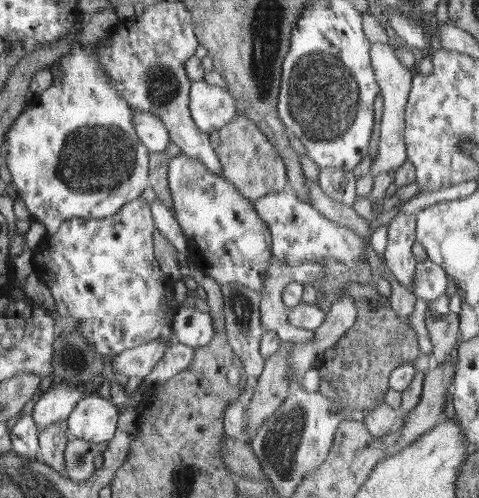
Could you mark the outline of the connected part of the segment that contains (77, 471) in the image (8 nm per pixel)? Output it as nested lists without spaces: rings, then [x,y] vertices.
[[[77,438],[69,439],[65,449],[65,475],[74,481],[89,480],[93,476],[93,460],[107,449],[107,442],[97,444]]]

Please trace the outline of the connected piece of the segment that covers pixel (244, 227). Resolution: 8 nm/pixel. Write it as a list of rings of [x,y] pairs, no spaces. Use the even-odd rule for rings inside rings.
[[[179,154],[170,160],[168,182],[172,188],[176,218],[184,230],[189,242],[188,256],[192,258],[196,269],[213,277],[220,285],[237,281],[247,285],[259,294],[263,294],[265,287],[265,273],[271,265],[272,254],[271,228],[265,222],[255,204],[241,194],[227,178],[213,175],[197,158],[187,154]]]

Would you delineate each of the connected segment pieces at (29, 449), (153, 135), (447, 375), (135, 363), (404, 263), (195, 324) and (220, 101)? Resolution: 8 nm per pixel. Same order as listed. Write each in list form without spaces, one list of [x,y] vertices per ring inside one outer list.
[[[33,414],[18,416],[12,427],[13,451],[25,459],[40,460],[40,431]]]
[[[136,112],[136,130],[140,140],[152,154],[165,153],[171,144],[171,134],[163,120],[152,113]]]
[[[457,339],[451,350],[451,362],[432,365],[424,373],[423,391],[420,394],[417,405],[405,415],[403,425],[399,430],[399,437],[393,443],[396,450],[413,443],[417,436],[437,426],[443,419],[443,401],[445,392],[451,389],[451,380],[455,375],[455,363],[457,363]]]
[[[157,339],[146,346],[139,346],[118,354],[112,360],[113,374],[129,376],[141,376],[145,378],[158,361],[168,355],[171,339],[165,343],[163,339]]]
[[[397,213],[387,223],[387,242],[383,250],[384,265],[407,290],[413,287],[413,275],[417,263],[410,252],[410,247],[415,242],[414,227],[414,215]]]
[[[181,307],[174,319],[174,334],[178,343],[183,343],[195,351],[213,340],[216,335],[215,322],[211,313],[203,313],[197,308]]]
[[[206,79],[192,81],[192,118],[197,127],[210,136],[238,118],[237,102],[233,94],[221,85],[211,84]]]

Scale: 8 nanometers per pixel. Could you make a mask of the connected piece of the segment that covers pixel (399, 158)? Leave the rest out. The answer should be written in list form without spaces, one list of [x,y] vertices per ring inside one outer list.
[[[370,43],[369,63],[373,66],[375,80],[381,90],[383,99],[383,115],[379,124],[379,142],[377,142],[377,152],[375,160],[370,164],[370,175],[375,177],[384,174],[394,174],[397,168],[407,159],[407,150],[404,146],[404,107],[408,92],[410,89],[411,79],[414,72],[409,72],[394,55],[394,51],[387,43]]]

